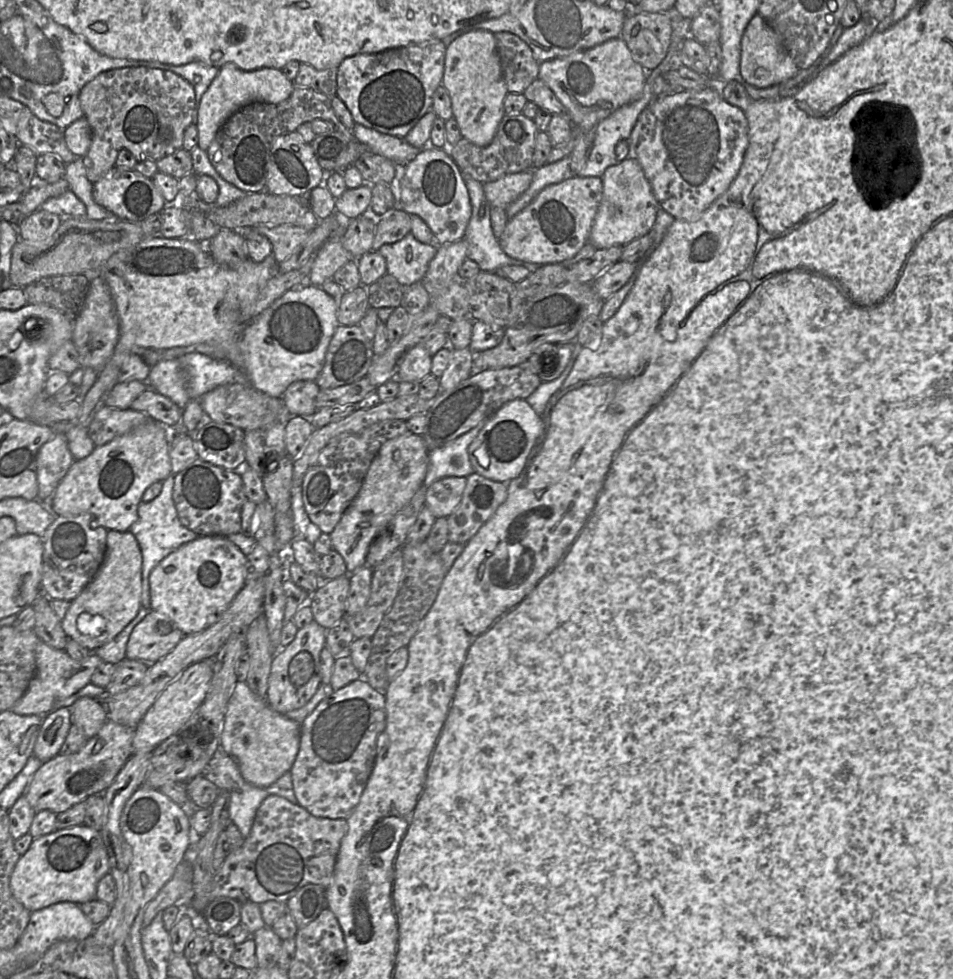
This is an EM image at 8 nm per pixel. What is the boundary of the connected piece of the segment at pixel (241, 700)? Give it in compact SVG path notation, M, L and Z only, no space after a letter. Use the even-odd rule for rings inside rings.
M237 681L223 722L221 748L236 760L247 783L265 788L290 771L299 751L300 735L301 725L274 711L266 699L250 690L246 681Z

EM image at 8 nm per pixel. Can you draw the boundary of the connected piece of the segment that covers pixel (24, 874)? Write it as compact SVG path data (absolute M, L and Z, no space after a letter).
M78 825L35 838L15 865L10 889L31 913L59 902L81 905L96 900L97 884L109 872L108 854L100 832Z

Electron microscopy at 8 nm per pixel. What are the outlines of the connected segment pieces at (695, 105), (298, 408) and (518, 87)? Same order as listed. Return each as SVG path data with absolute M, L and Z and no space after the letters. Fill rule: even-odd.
M710 87L700 91L676 90L655 97L641 112L628 142L629 157L641 165L661 208L675 219L694 222L739 174L748 146L748 122L741 109L726 102Z
M311 380L293 382L283 393L282 399L291 416L311 417L316 411L316 397L320 387Z
M506 31L493 34L508 92L523 93L538 78L540 63L517 35Z

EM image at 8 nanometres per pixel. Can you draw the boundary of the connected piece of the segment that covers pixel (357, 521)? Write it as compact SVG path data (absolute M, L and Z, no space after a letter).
M409 430L387 440L378 450L362 486L329 534L333 549L343 558L347 572L366 565L370 544L390 520L402 510L423 485L428 468L429 450L421 435Z

